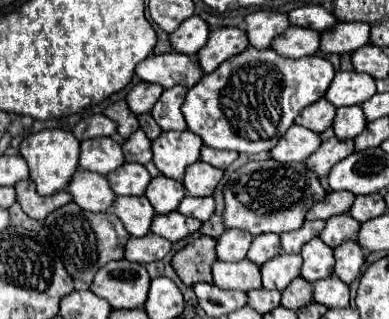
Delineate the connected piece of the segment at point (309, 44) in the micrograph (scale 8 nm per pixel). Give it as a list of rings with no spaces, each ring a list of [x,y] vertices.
[[[290,27],[284,35],[280,35],[280,39],[276,39],[276,43],[272,43],[272,49],[292,59],[314,55],[320,51],[320,33],[302,27]]]

